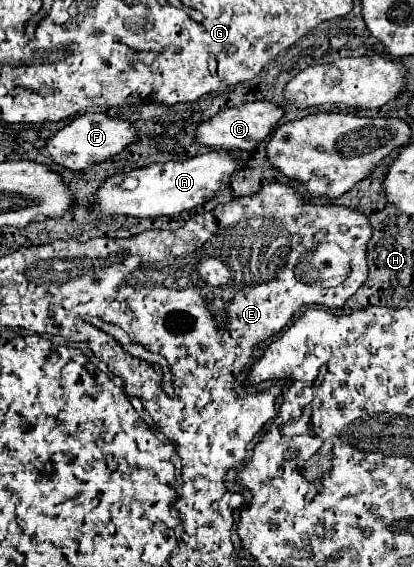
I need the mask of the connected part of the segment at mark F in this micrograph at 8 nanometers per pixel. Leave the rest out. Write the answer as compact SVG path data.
M88 112L88 114L74 118L70 124L66 124L54 136L50 136L46 140L44 148L56 164L70 168L70 170L84 170L84 168L90 168L96 162L104 162L110 156L122 152L134 140L136 140L136 130L132 128L132 124L128 120L108 118L104 114Z

